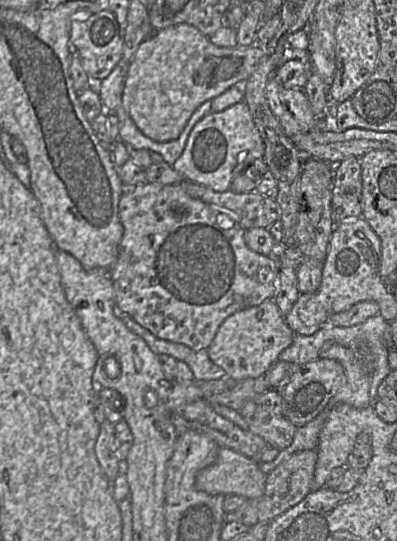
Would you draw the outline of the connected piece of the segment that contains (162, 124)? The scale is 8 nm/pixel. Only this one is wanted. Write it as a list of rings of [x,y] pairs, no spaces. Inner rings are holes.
[[[178,24],[153,32],[137,48],[127,70],[122,105],[138,129],[156,142],[179,137],[193,112],[205,101],[219,96],[231,86],[242,85],[256,70],[264,55],[264,46],[218,47],[196,27]]]

